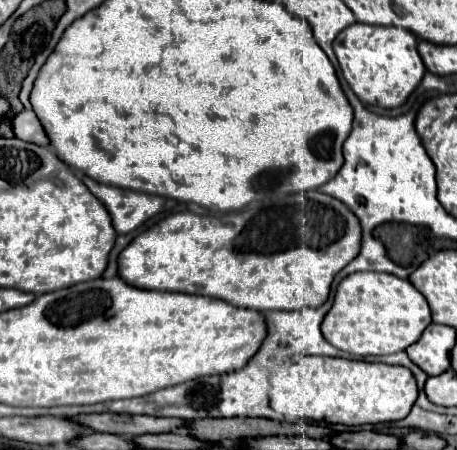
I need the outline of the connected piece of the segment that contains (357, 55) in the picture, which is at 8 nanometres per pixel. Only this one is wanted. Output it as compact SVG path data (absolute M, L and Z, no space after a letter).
M351 24L333 42L337 60L341 64L345 80L353 92L367 104L381 108L397 108L405 104L409 94L421 84L427 68L417 52L417 36L405 28Z

